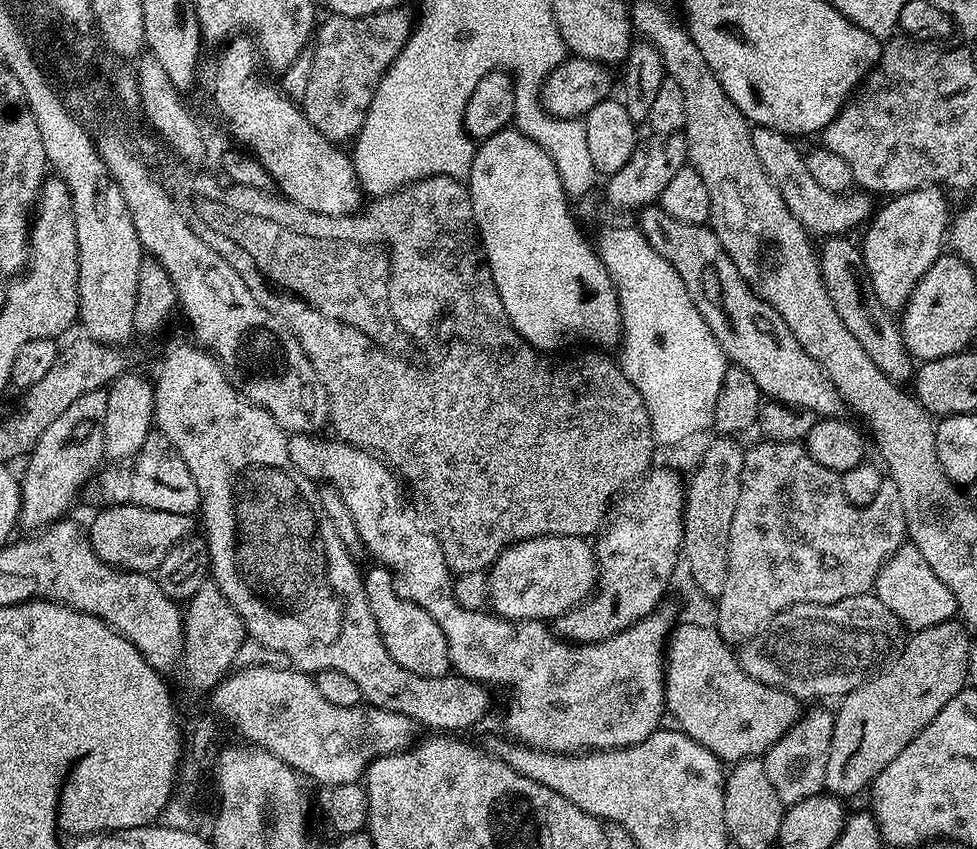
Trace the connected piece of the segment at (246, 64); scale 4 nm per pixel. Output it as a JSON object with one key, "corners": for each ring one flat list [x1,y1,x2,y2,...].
{"corners":[[225,45,212,72,212,104,228,120,228,128,237,140,268,171,269,181,277,184,279,195,311,212,331,216,349,216,362,207,360,180,351,155,343,147,327,140,304,117,301,105,284,95,275,83,262,80,252,71,258,58,248,46]]}

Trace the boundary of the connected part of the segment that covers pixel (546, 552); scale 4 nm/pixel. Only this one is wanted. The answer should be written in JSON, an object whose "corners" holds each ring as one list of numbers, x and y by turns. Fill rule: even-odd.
{"corners":[[539,536,512,544,487,569,487,603,495,615,507,620,555,621,556,617,576,608,592,595,596,587,596,553,582,536]]}

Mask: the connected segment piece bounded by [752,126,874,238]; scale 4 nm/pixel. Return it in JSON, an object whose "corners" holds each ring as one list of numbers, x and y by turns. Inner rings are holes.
{"corners":[[756,126,752,129,752,141,754,154,758,154,758,162,762,162,764,173,772,179,772,185,778,190,778,194,782,194,782,202,786,202,790,214,794,214,805,232,813,237,827,238,851,233,848,232,851,228,859,229,873,215,871,195,860,190,831,193,830,190,818,186,814,178,810,178,810,170,806,170,802,152,792,145,795,143,784,133,773,128]]}

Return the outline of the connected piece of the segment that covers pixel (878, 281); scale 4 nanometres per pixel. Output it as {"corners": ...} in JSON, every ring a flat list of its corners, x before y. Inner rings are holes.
{"corners":[[940,186,901,192,891,197,887,201,889,204,881,212,879,209,863,229,864,270,874,294,878,294,878,302,882,302,882,306,892,314,903,309,916,283,942,254,943,248,940,247,943,244,945,247,946,233,950,228,947,198,945,189]]}

